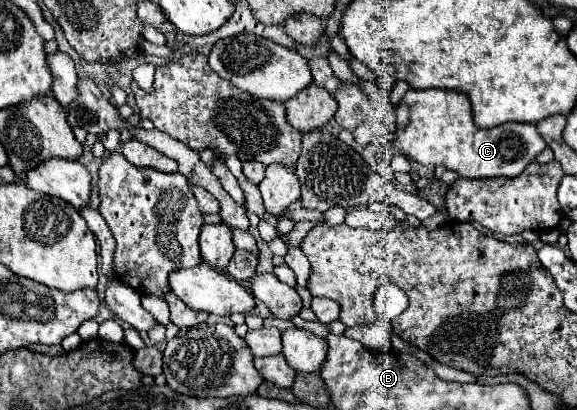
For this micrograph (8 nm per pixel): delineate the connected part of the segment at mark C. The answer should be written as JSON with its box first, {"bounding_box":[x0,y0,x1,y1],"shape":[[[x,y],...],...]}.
{"bounding_box":[397,91,547,177],"shape":[[[459,91],[405,93],[405,133],[397,151],[421,165],[445,165],[461,177],[517,177],[547,147],[529,123],[503,123],[493,129],[475,127],[469,99]]]}

